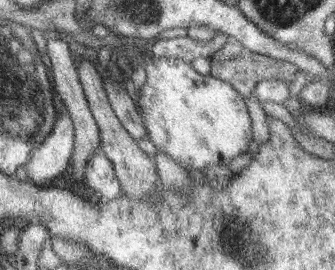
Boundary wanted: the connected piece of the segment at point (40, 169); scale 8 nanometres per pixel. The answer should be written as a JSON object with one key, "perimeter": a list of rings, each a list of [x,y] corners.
{"perimeter":[[[64,103],[60,111],[52,132],[37,149],[30,151],[25,164],[30,184],[48,186],[55,177],[70,171],[75,147],[74,125]]]}

